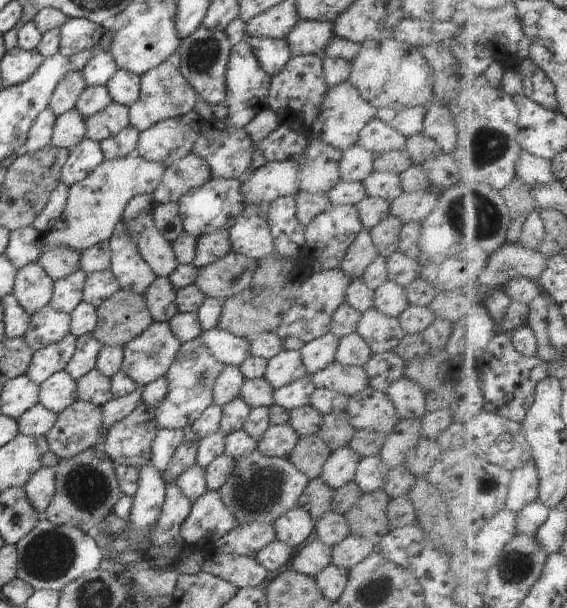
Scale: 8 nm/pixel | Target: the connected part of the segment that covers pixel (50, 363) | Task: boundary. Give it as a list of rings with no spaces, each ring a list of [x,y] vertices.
[[[70,333],[62,341],[33,352],[32,361],[25,373],[28,379],[40,385],[51,375],[64,370],[74,355],[76,339],[77,337]]]

